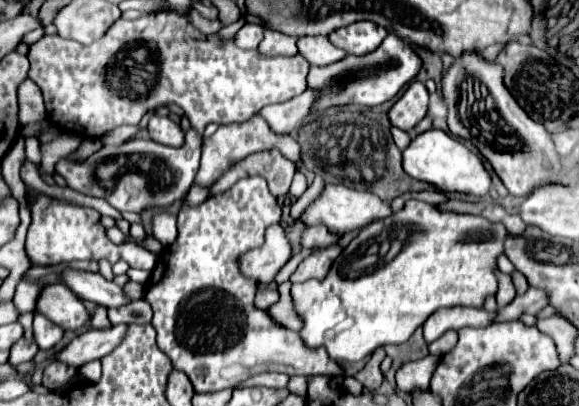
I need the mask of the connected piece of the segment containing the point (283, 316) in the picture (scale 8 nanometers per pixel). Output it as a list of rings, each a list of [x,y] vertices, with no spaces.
[[[289,281],[283,283],[283,285],[279,285],[279,295],[281,295],[281,297],[279,297],[279,301],[277,301],[275,305],[271,305],[271,307],[267,309],[267,313],[269,313],[269,317],[271,317],[277,325],[299,333],[299,331],[303,329],[303,317],[295,311],[293,301],[291,301],[291,295],[289,295],[289,291],[287,291],[287,285],[289,285]]]

